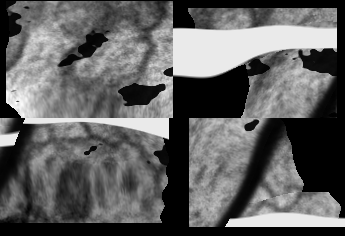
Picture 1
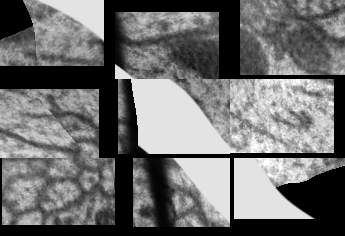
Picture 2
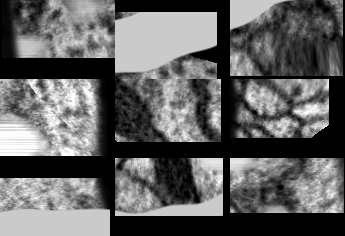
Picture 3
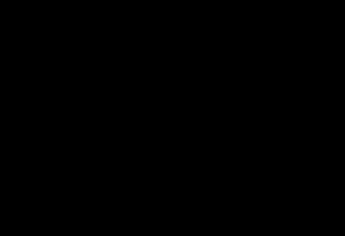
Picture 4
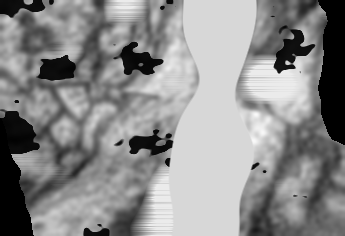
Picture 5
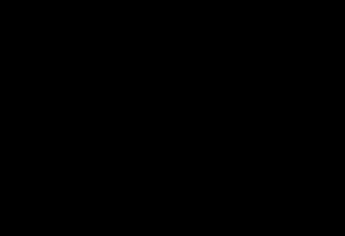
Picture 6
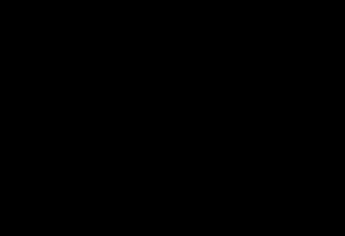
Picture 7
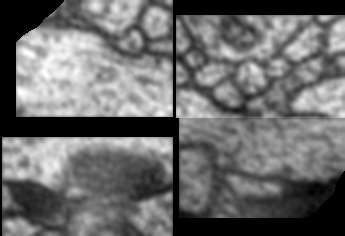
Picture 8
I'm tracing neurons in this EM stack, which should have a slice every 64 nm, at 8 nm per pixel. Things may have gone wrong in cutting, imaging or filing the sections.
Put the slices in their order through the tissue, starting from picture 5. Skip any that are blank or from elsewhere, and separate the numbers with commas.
5, 1, 3, 2, 8

